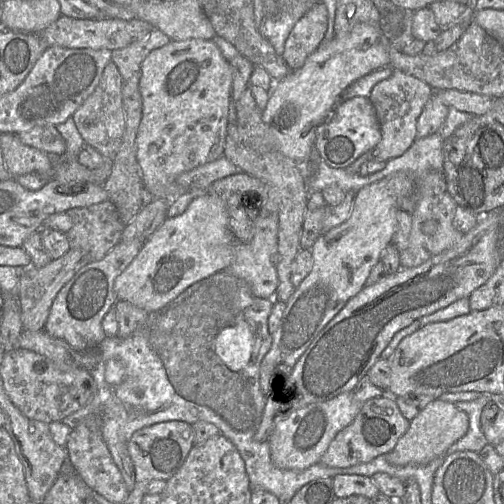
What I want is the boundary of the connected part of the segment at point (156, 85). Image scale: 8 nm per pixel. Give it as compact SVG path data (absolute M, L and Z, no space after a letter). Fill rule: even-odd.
M190 39L153 50L140 70L143 106L136 147L147 204L159 200L149 196L150 187L175 183L182 173L224 154L233 69L212 40Z

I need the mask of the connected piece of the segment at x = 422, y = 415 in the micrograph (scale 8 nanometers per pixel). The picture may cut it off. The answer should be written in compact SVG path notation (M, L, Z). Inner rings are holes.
M439 398L428 403L413 420L405 434L398 440L392 451L386 453L387 461L394 466L425 465L443 455L469 428L468 415L455 407L452 402Z

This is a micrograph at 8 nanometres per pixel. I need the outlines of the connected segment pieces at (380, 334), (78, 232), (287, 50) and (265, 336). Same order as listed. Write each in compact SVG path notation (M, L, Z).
M501 209L485 213L479 217L476 226L465 233L452 248L417 267L401 268L394 274L385 275L379 282L372 286L365 286L358 294L349 299L298 359L284 386L276 389L277 385L274 385L274 390L267 396L261 423L254 439L258 442L267 441L275 424L296 409L353 391L359 380L367 375L369 369L380 358L382 351L398 331L425 315L447 307L456 300L469 298L475 289L492 276L503 258L497 246L500 213Z
M111 201L67 211L72 228L66 233L70 249L86 254L87 261L102 260L122 239L125 225Z
M322 2L300 18L291 30L281 57L292 71L303 67L306 59L323 42L328 28L328 11Z
M256 300L244 311L243 318L236 317L232 324L225 326L216 336L215 353L233 375L241 373L248 380L260 378L261 362L270 350L273 341L273 335L268 329L268 317L271 310L271 303Z

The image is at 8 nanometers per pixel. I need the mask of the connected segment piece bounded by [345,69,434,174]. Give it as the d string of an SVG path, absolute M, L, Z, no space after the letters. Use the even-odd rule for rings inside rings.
M394 69L392 75L371 90L369 101L373 105L380 125L381 140L371 150L362 154L345 168L350 174L358 173L361 165L367 161L384 161L403 155L417 139L417 120L434 90L425 82Z

